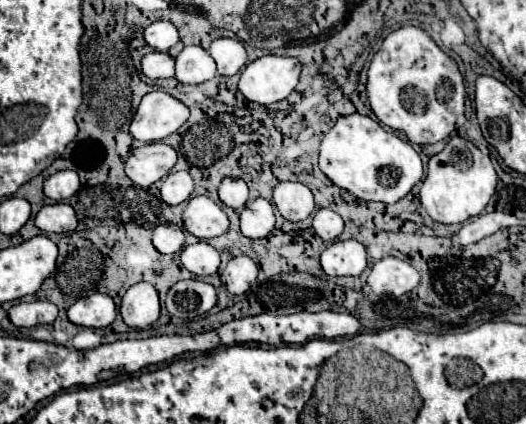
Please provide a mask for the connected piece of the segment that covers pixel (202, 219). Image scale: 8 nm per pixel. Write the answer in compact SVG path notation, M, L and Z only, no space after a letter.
M208 196L192 198L184 210L182 220L184 220L184 228L200 240L222 236L228 230L226 212Z

